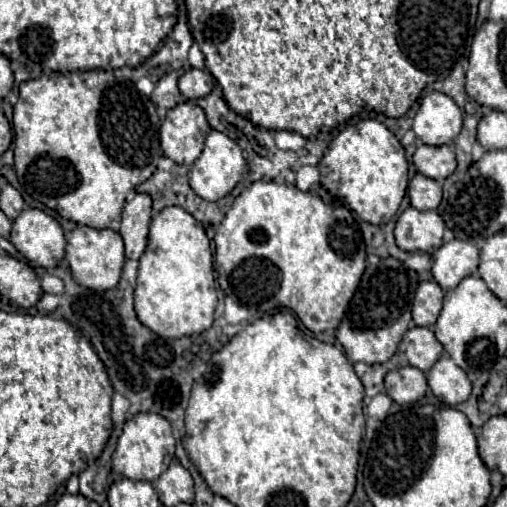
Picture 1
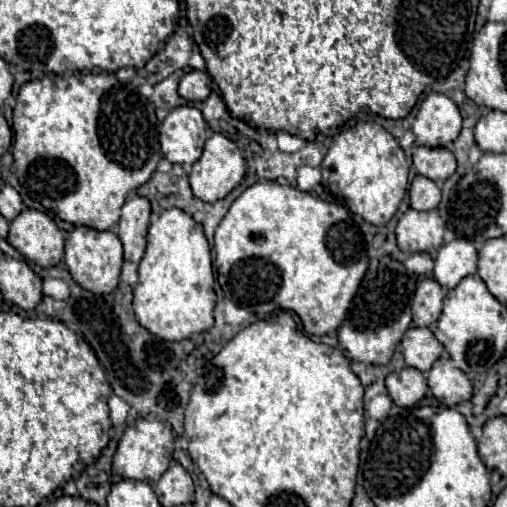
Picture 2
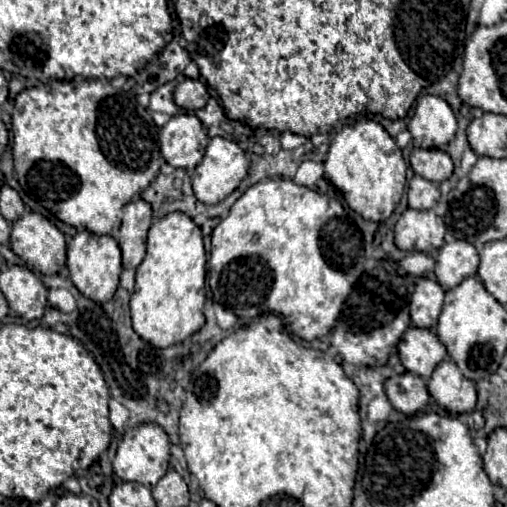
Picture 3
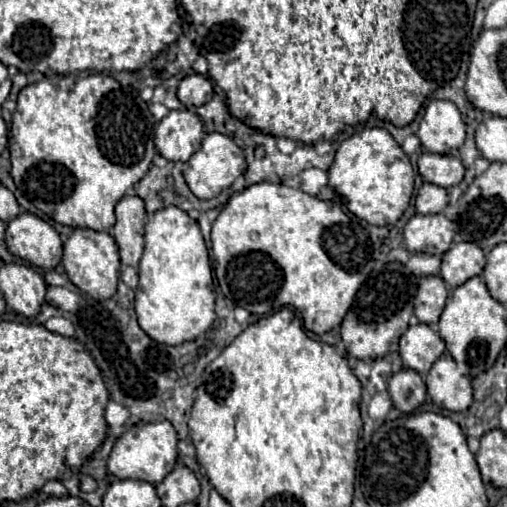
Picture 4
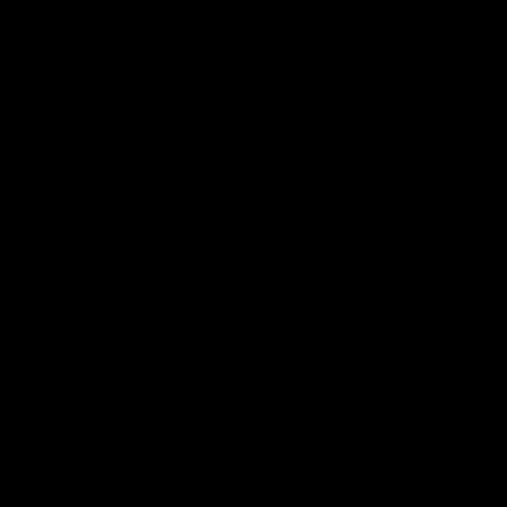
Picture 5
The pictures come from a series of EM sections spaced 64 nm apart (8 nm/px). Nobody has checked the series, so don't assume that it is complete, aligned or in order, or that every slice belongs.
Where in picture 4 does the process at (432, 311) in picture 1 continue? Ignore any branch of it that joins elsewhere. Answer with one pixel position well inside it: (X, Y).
(432, 295)

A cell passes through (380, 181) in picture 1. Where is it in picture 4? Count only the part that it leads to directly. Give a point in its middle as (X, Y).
(374, 173)

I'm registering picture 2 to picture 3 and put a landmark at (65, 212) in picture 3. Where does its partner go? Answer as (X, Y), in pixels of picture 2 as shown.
(62, 211)

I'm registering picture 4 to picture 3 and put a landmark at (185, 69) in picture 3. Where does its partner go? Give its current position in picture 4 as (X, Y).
(193, 63)

